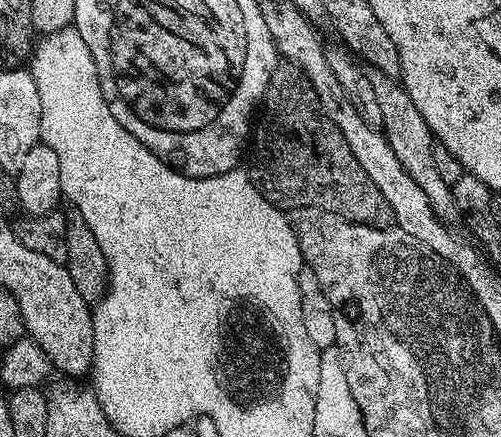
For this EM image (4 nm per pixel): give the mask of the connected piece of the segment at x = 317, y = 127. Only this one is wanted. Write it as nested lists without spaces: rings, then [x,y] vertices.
[[[279,63],[270,76],[252,128],[248,160],[249,156],[250,181],[278,208],[319,208],[369,228],[394,224],[392,206],[388,206],[387,199],[356,162],[348,142],[344,142],[344,134],[332,126],[316,98],[316,90],[312,90],[306,75],[294,64]]]

